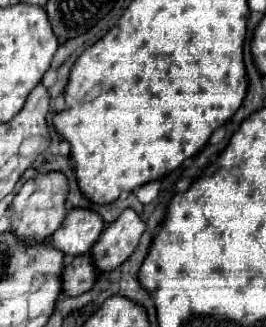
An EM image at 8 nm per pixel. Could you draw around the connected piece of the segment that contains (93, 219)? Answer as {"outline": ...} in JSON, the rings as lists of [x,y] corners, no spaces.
{"outline":[[[70,210],[62,226],[50,236],[50,244],[66,256],[88,254],[92,244],[98,240],[104,222],[100,214],[92,210]]]}

